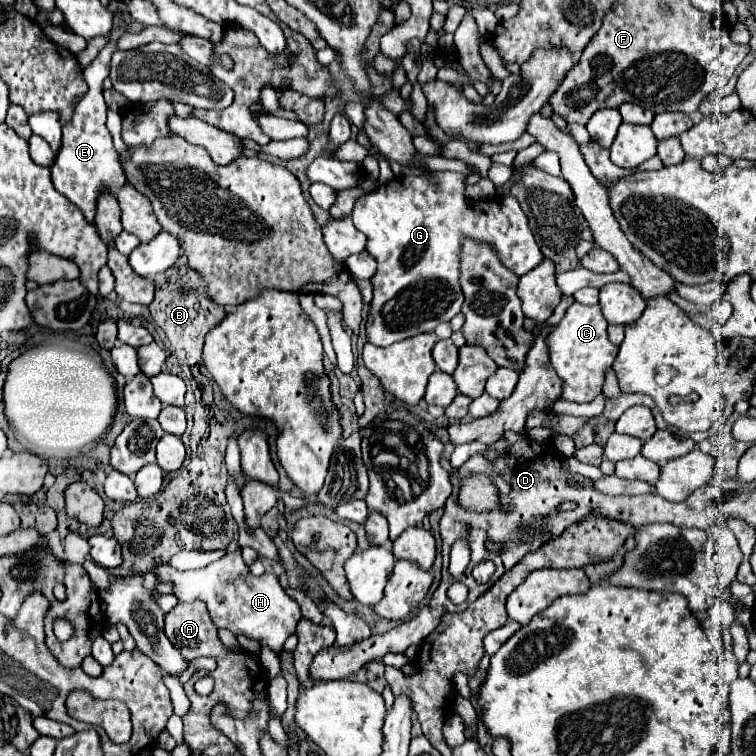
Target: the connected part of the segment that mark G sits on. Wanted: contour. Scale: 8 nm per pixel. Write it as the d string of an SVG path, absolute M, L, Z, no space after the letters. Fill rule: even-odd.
M439 171L435 173L433 179L425 175L405 175L393 179L385 185L379 185L367 197L357 199L353 209L353 223L359 231L367 235L365 249L369 249L369 255L373 255L377 261L377 273L371 279L373 301L365 327L369 343L377 347L387 347L395 341L403 341L413 335L435 331L439 323L451 321L451 317L461 311L463 293L459 287L459 247L463 235L491 243L497 249L503 265L509 267L519 277L543 261L541 249L529 229L527 215L521 211L513 195L501 195L489 203L469 201L465 199L463 189L465 189L465 175Z

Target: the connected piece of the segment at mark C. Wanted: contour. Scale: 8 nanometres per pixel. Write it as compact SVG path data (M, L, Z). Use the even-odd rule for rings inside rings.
M573 303L561 323L547 335L547 349L557 375L563 379L561 399L573 403L589 403L601 393L605 369L613 365L619 347L607 339L607 321L599 305Z

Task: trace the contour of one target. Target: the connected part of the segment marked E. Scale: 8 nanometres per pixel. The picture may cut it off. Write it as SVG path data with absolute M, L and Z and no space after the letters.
M119 23L119 27L109 35L107 45L99 51L97 59L83 71L83 77L85 77L85 81L89 85L89 91L77 103L71 121L63 125L61 149L59 149L57 157L55 157L55 163L51 165L51 181L53 181L55 191L59 191L71 203L75 203L83 211L83 215L85 215L85 219L89 223L93 223L93 219L95 219L97 197L103 191L115 193L117 189L121 189L127 183L123 163L119 159L119 153L113 147L113 137L109 133L109 129L105 127L107 105L105 105L103 89L101 89L103 79L109 75L111 55L117 51L117 41L119 41L119 37L123 33L125 33L125 27L123 27L123 23Z

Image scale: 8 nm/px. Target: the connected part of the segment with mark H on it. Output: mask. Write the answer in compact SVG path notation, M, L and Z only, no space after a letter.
M241 551L227 553L223 559L195 571L177 571L171 565L161 565L153 569L155 577L161 583L173 585L173 595L181 603L203 601L209 609L209 615L217 627L229 629L233 635L245 635L259 643L265 643L273 653L283 651L283 643L289 635L295 633L295 625L301 619L297 603L283 591L277 583L277 575L265 573L253 577L241 559Z

